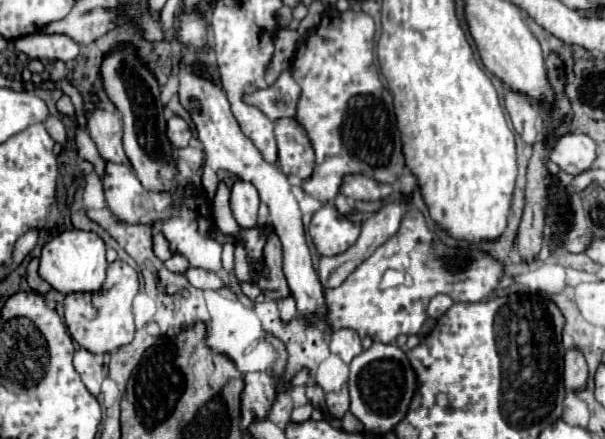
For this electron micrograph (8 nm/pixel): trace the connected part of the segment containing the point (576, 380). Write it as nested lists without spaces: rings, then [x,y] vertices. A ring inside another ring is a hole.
[[[570,349],[564,355],[564,385],[568,391],[584,391],[588,379],[588,367],[584,355],[578,349]]]

